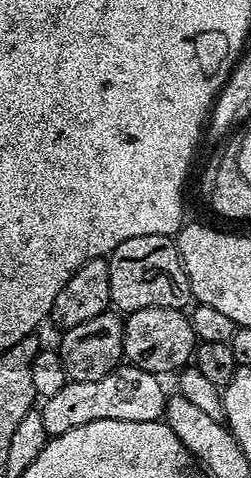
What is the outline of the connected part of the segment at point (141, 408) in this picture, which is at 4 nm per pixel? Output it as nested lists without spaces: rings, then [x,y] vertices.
[[[130,365],[114,367],[97,381],[68,382],[53,397],[42,400],[41,420],[48,437],[69,433],[77,425],[89,421],[153,421],[160,422],[167,410],[168,392],[163,392],[160,376]]]

